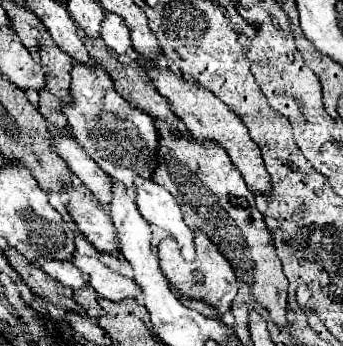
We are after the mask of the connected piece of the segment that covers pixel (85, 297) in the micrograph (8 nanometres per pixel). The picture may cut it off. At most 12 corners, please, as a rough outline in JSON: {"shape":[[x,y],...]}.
{"shape":[[89,285],[73,291],[73,299],[89,317],[103,313]]}

